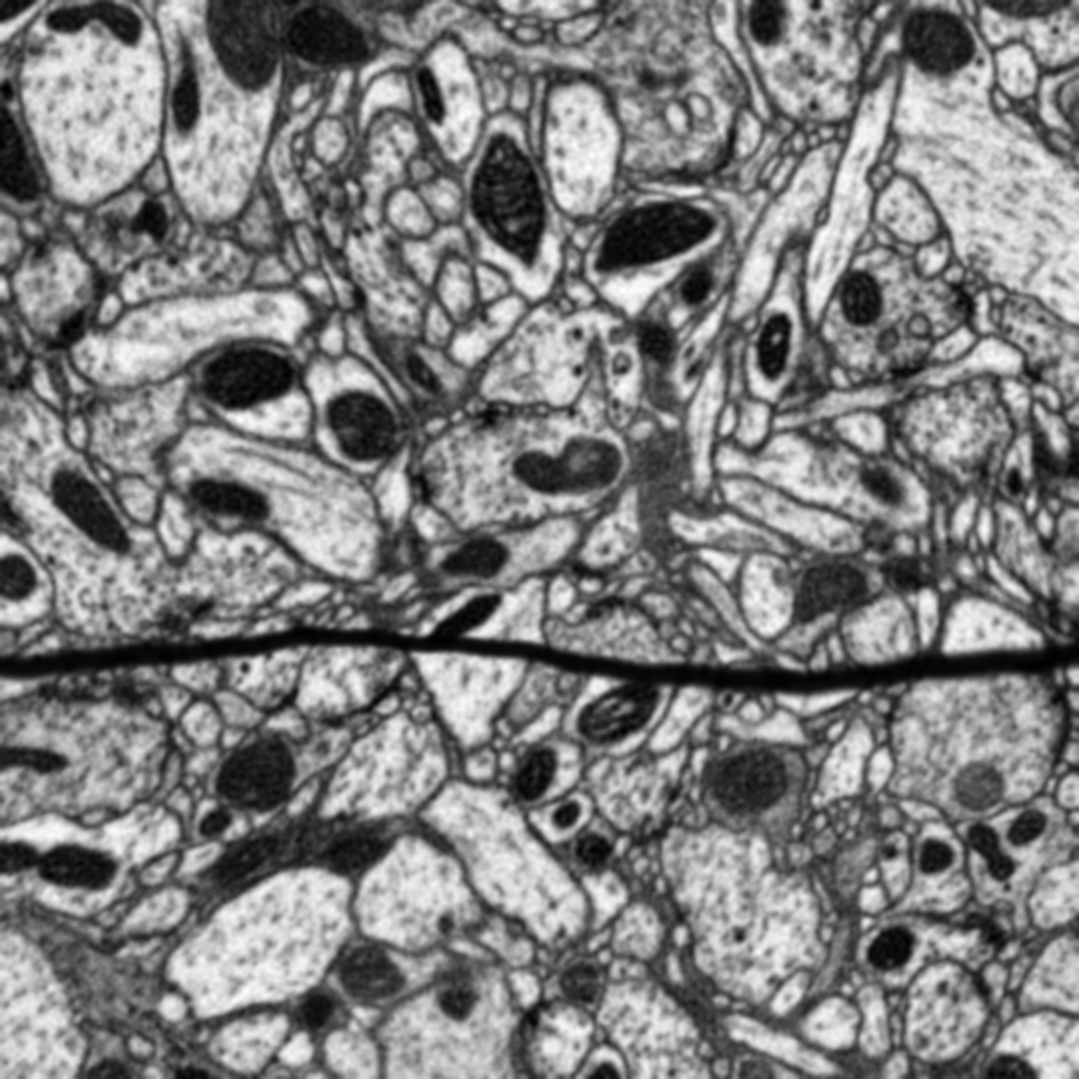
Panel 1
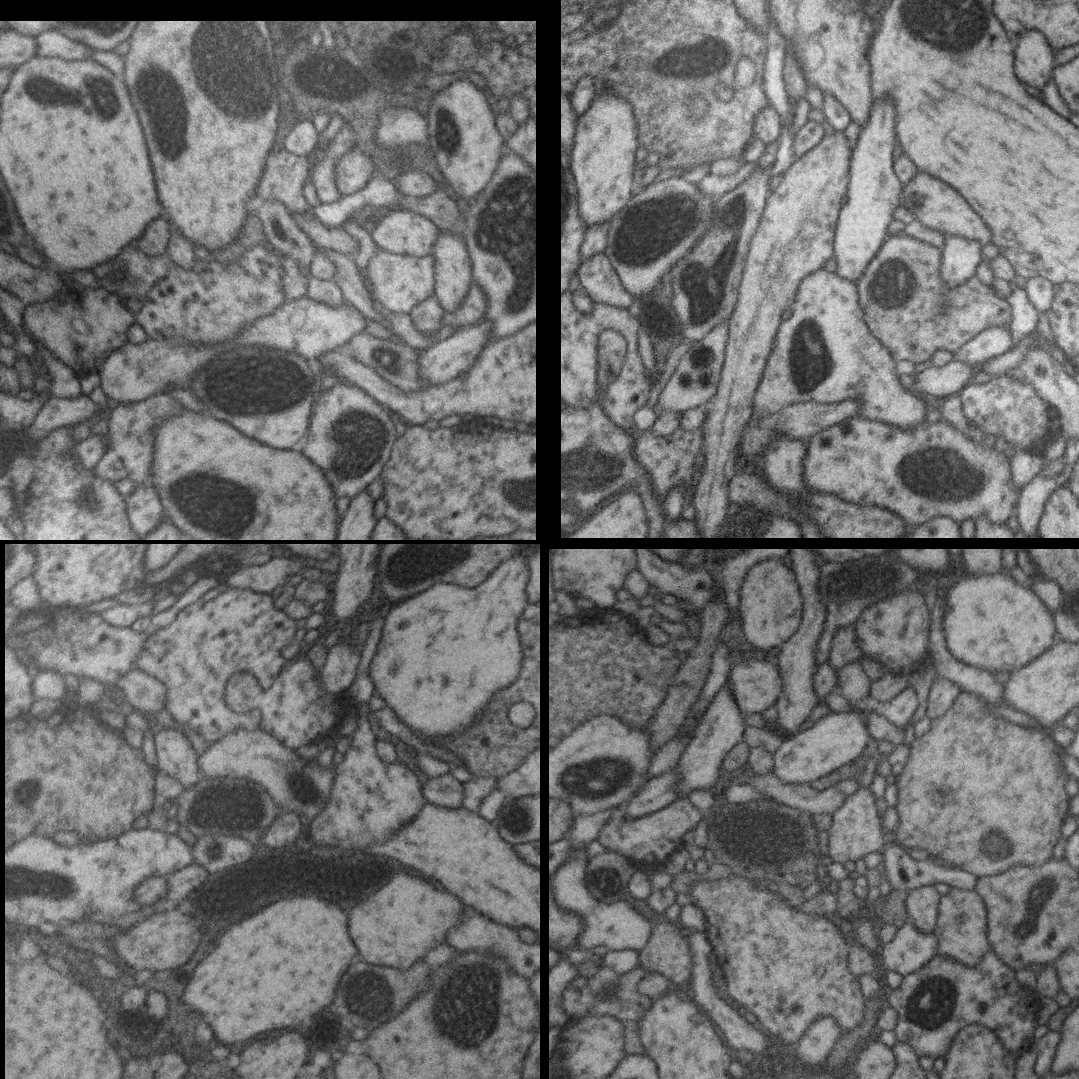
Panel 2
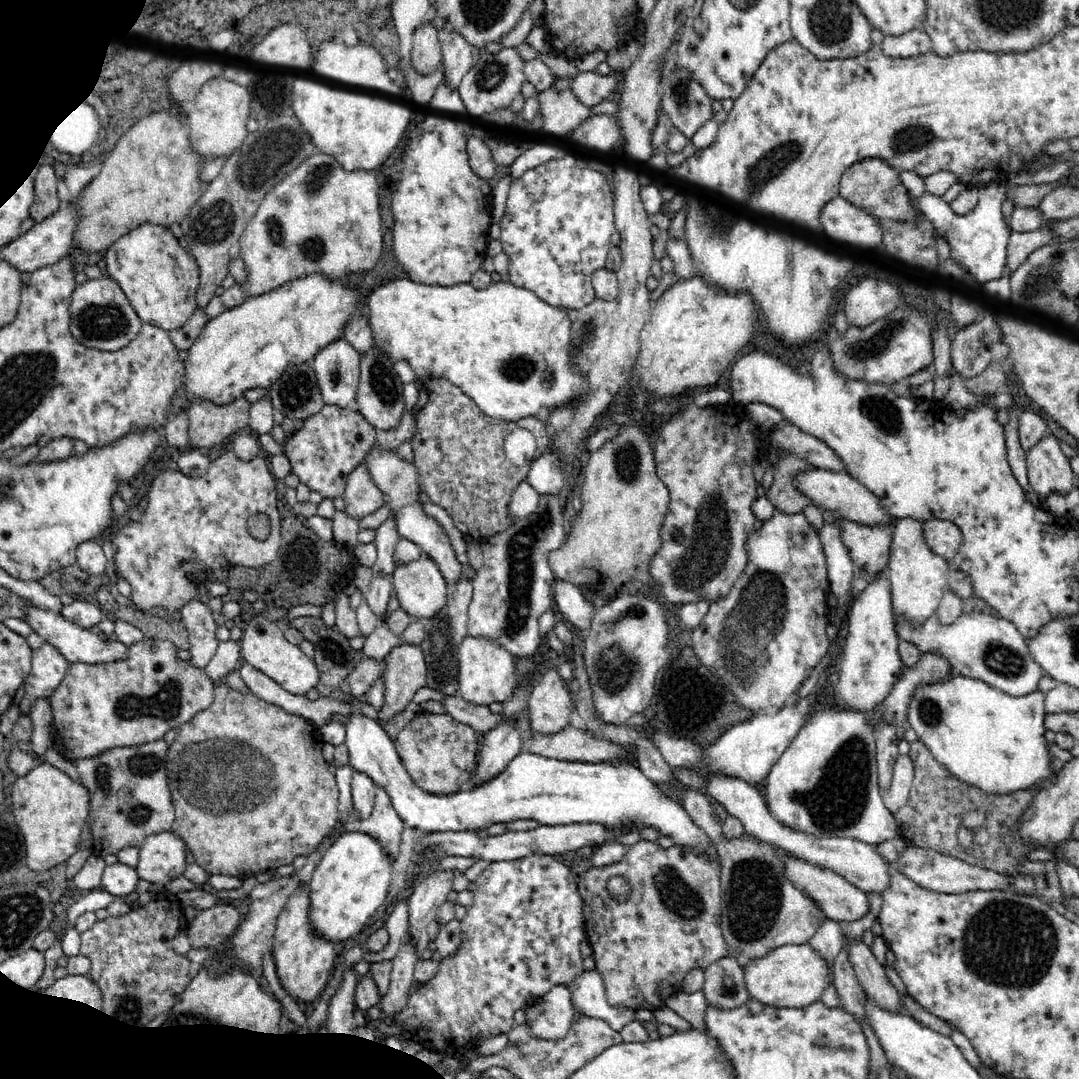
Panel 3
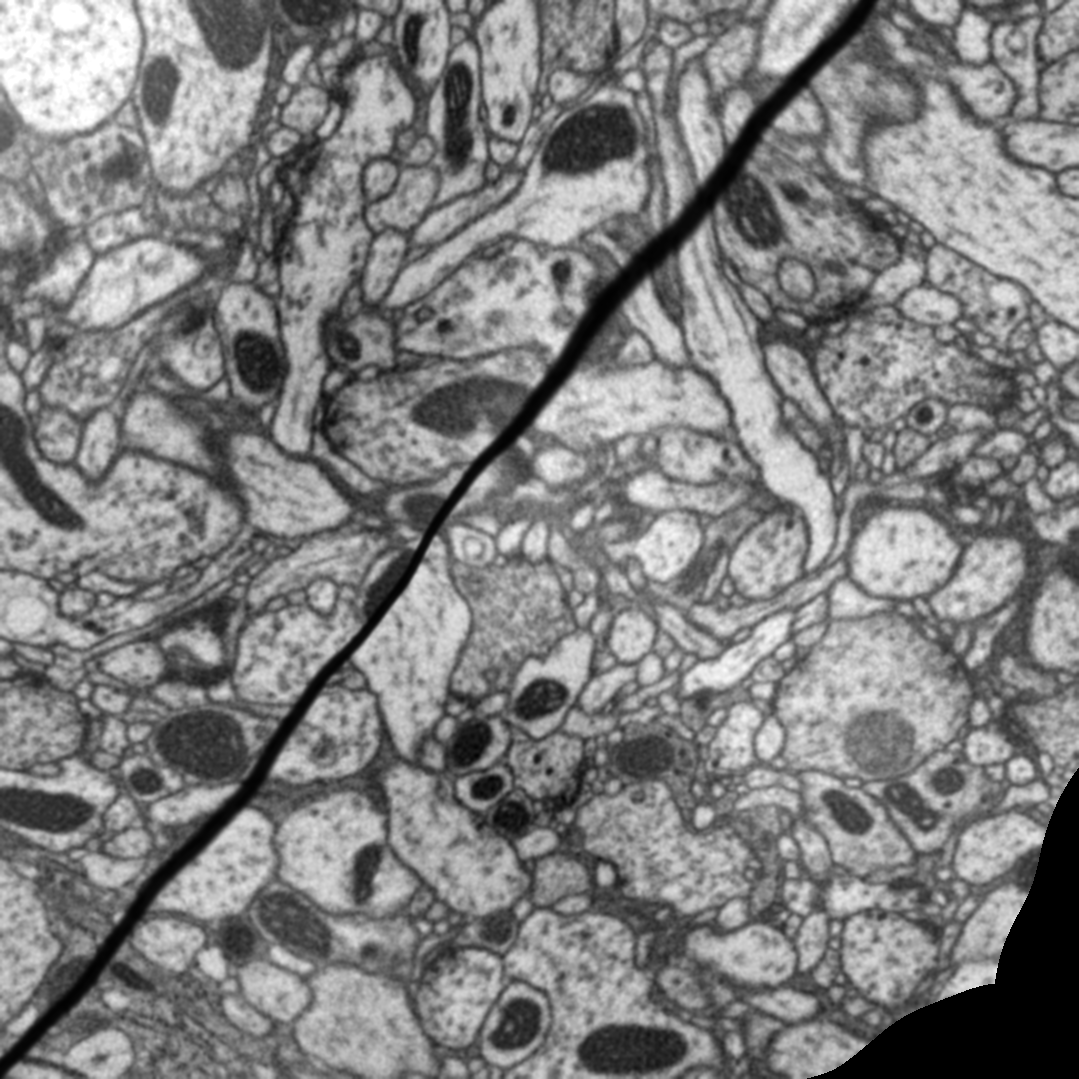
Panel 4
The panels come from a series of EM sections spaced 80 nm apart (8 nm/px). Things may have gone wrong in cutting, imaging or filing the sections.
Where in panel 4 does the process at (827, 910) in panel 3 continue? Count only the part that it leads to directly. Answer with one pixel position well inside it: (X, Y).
(697, 118)

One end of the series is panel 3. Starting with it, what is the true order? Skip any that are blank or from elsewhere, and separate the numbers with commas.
3, 4, 1, 2

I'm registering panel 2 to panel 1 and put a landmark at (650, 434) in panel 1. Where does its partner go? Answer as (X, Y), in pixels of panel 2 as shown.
(664, 436)

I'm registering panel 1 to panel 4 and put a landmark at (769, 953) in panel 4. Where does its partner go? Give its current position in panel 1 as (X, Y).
(836, 1024)

